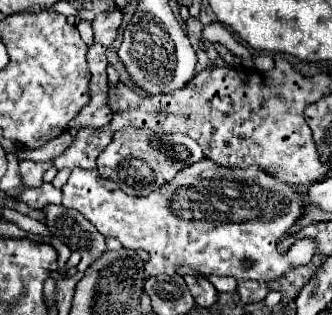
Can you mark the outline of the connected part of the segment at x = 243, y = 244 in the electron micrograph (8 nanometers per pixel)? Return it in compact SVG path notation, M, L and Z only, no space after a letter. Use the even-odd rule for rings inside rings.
M209 158L195 162L193 166L185 166L181 174L167 182L165 186L157 188L153 194L137 198L125 194L117 184L101 178L97 170L83 170L75 168L67 180L63 190L63 204L67 208L79 210L105 238L117 238L125 248L145 250L149 254L149 262L145 270L149 276L159 274L177 274L177 268L189 266L191 270L199 272L201 276L233 276L237 280L261 280L271 282L285 276L289 270L297 266L305 266L311 260L295 260L291 256L277 252L279 238L293 226L293 222L301 214L303 200L293 186L287 186L273 176L257 170L255 166L249 168L223 168ZM243 260L251 260L253 266L245 268Z

